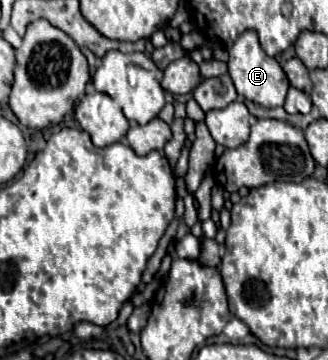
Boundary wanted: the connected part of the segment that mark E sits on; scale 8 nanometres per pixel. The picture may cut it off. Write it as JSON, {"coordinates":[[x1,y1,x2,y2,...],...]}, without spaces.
{"coordinates":[[243,31,235,43,229,47,229,75,235,83,239,95,247,97,249,101,259,103,261,107,281,107,289,89,287,75,283,73,281,65,275,57,269,57,261,45,255,31]]}

